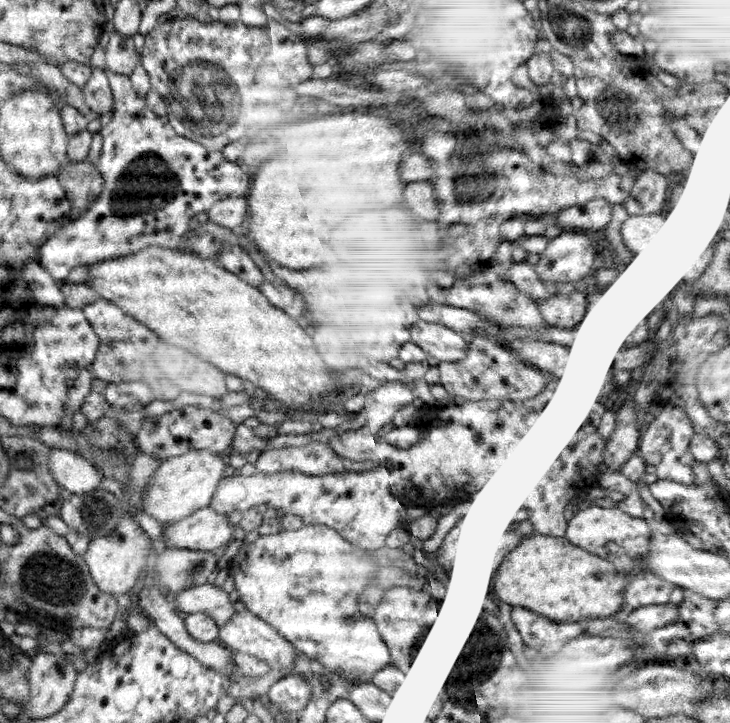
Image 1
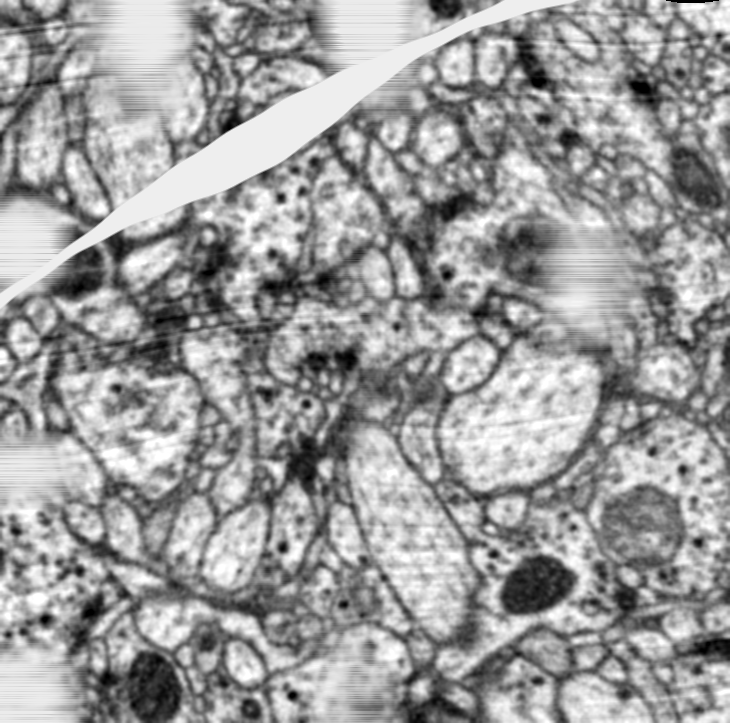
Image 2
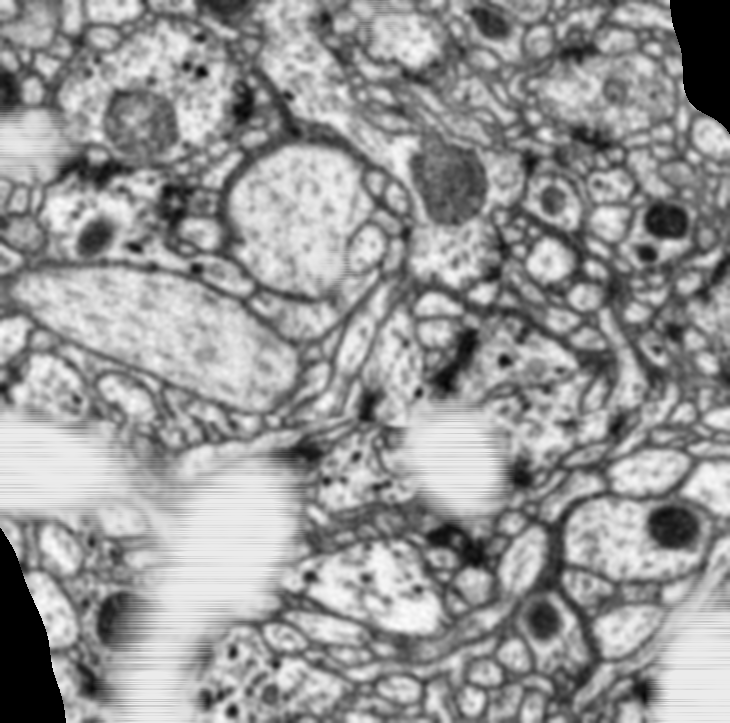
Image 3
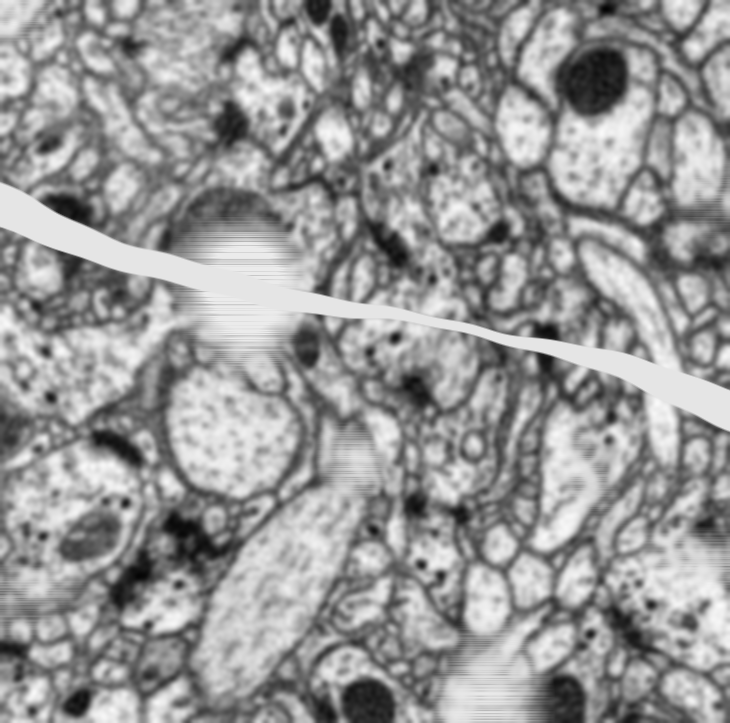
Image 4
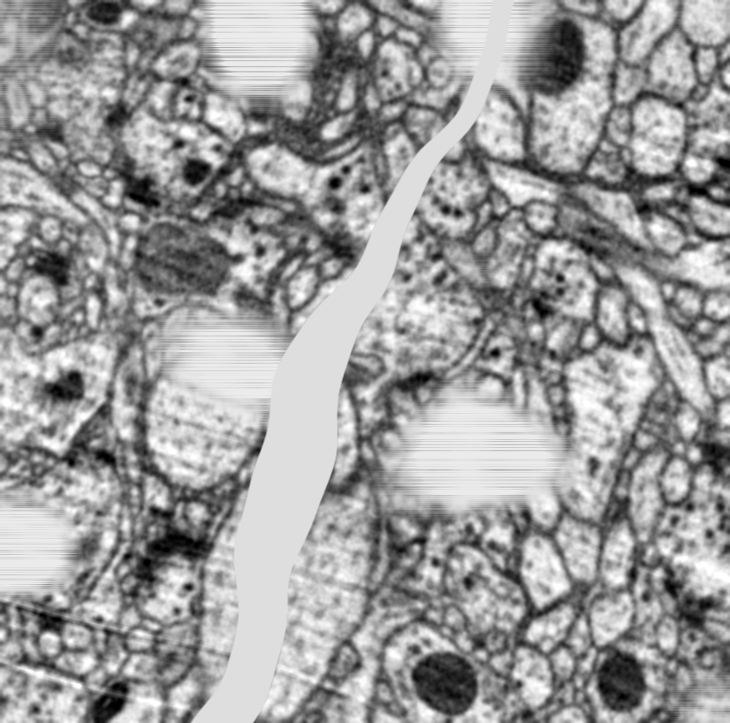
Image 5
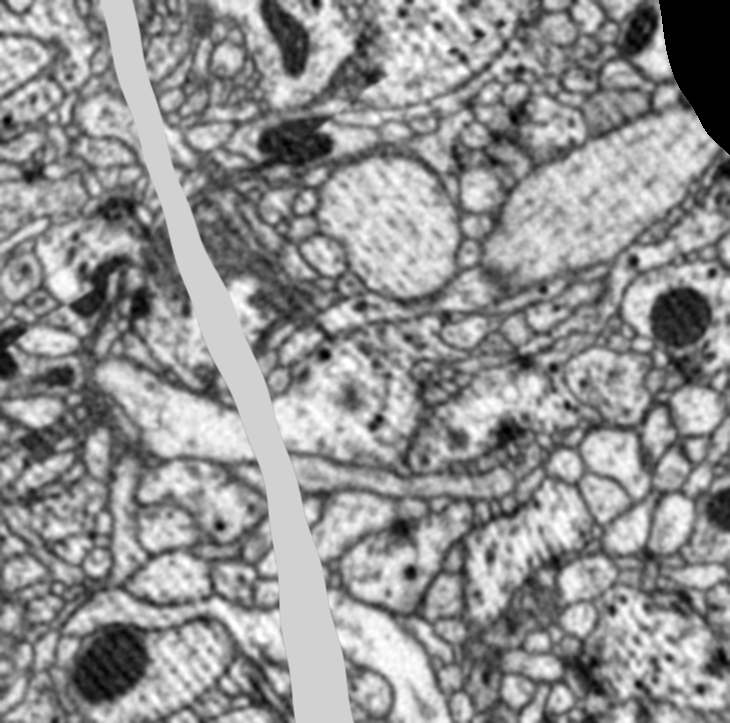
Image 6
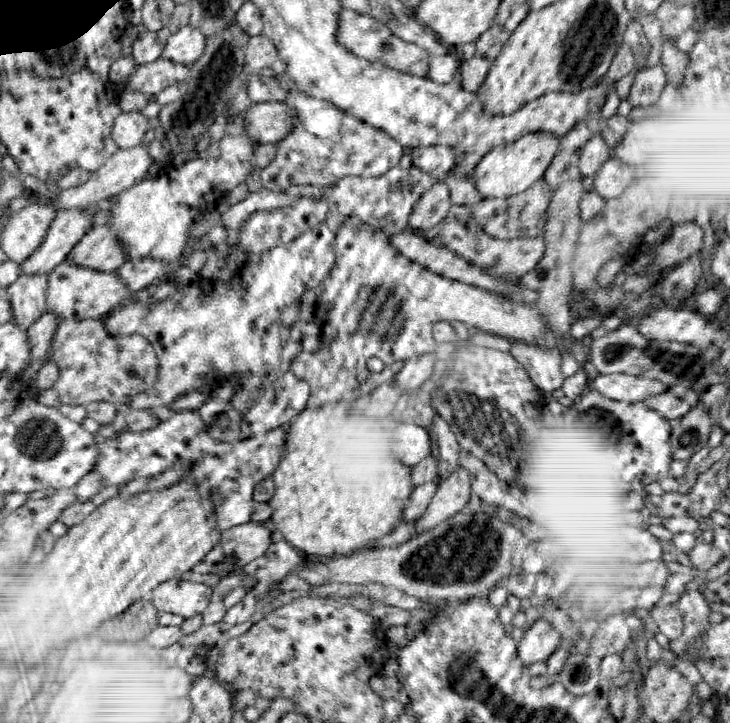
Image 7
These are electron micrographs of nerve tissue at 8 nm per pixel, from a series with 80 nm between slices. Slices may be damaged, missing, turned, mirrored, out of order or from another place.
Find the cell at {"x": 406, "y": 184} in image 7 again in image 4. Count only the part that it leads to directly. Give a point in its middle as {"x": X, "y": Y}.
{"x": 516, "y": 271}

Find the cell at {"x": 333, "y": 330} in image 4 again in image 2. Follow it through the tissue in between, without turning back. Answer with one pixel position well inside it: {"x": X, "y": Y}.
{"x": 407, "y": 283}

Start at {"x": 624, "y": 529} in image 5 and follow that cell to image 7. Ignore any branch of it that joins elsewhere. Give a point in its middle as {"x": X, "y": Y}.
{"x": 68, "y": 225}

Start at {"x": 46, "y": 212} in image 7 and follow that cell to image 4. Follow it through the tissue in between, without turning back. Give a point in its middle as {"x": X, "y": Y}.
{"x": 551, "y": 648}

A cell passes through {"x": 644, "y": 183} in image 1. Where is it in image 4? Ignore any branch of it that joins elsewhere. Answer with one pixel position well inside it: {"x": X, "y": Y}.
{"x": 289, "y": 48}

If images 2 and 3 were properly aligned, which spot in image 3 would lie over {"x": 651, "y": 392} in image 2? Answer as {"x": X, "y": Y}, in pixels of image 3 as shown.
{"x": 286, "y": 88}

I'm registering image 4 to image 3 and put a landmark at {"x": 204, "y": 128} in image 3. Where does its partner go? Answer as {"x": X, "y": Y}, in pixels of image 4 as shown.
{"x": 124, "y": 481}

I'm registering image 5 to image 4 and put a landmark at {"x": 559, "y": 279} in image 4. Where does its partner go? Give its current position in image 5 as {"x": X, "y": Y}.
{"x": 543, "y": 247}

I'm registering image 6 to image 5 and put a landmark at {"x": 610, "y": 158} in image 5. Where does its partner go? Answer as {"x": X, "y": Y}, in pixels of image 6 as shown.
{"x": 238, "y": 688}

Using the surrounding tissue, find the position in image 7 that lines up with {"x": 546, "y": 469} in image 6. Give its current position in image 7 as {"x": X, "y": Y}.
{"x": 182, "y": 252}

